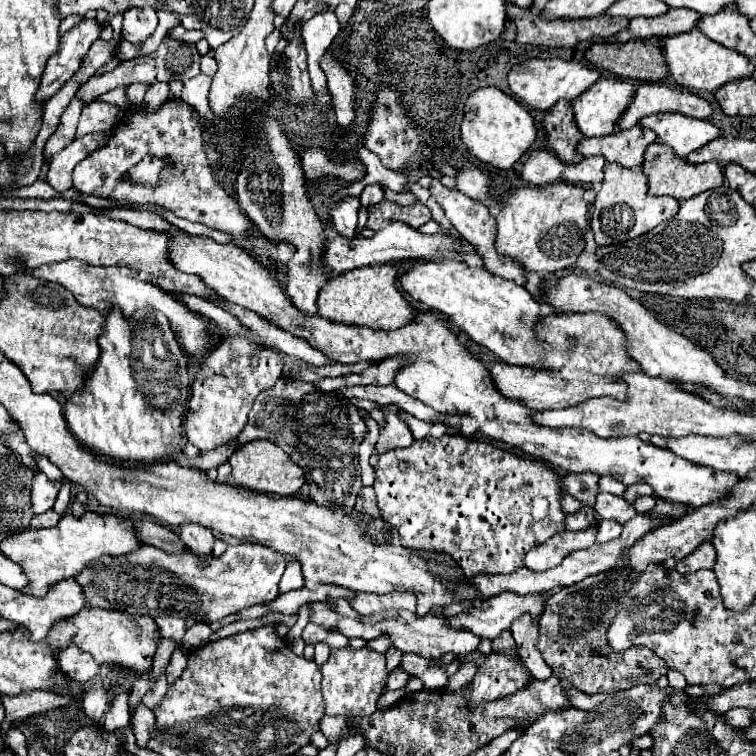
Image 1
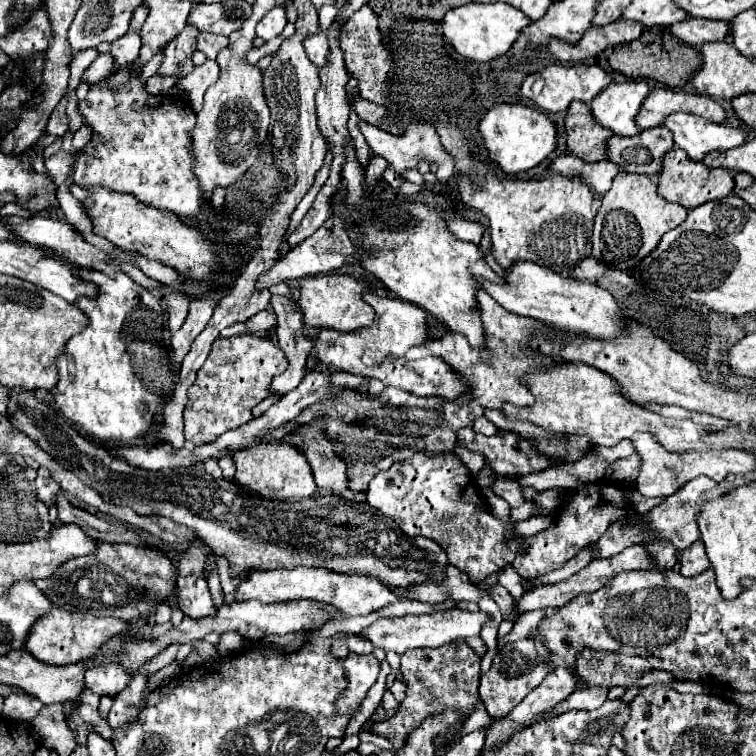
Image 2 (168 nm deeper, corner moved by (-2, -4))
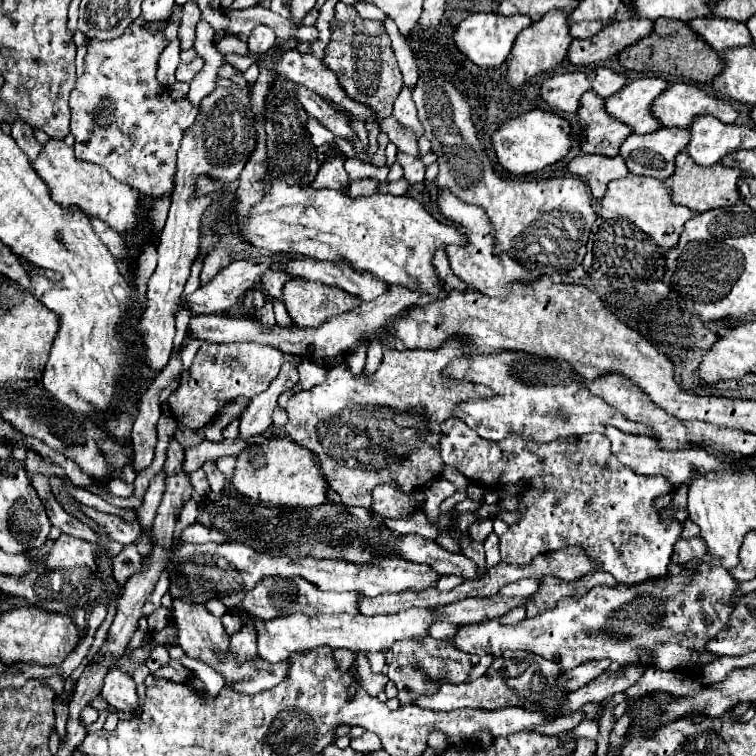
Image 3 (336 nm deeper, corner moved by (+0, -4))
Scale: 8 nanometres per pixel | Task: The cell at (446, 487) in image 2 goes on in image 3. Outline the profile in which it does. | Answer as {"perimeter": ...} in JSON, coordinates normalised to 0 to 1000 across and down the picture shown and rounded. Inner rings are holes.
{"perimeter":[[[500,643],[500,648],[495,648],[495,677],[508,685],[534,685],[548,680],[550,669],[548,659],[524,643]]]}

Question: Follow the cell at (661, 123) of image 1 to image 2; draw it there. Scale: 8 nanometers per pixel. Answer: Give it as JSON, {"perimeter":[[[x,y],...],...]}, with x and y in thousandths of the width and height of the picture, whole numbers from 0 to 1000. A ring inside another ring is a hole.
{"perimeter":[[[894,148],[878,159],[878,167],[892,180],[892,190],[899,193],[915,212],[926,214],[931,204],[942,198],[963,198],[984,190],[987,175],[968,167],[944,164],[926,153]]]}

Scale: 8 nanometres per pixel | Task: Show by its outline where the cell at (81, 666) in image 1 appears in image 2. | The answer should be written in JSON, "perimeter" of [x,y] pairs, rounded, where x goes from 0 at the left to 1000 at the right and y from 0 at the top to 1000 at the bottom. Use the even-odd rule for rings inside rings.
{"perimeter":[[[135,878],[135,881],[119,881],[111,892],[111,907],[132,921],[146,918],[153,921],[164,907],[172,902],[172,894],[167,886],[156,878]]]}

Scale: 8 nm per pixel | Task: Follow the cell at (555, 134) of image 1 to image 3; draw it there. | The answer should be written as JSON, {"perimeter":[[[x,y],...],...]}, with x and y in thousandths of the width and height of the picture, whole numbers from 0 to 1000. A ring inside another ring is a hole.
{"perimeter":[[[786,119],[770,127],[765,143],[765,161],[772,169],[772,185],[767,190],[775,204],[817,206],[823,188],[836,177],[836,169],[815,159],[802,148],[802,132]]]}

